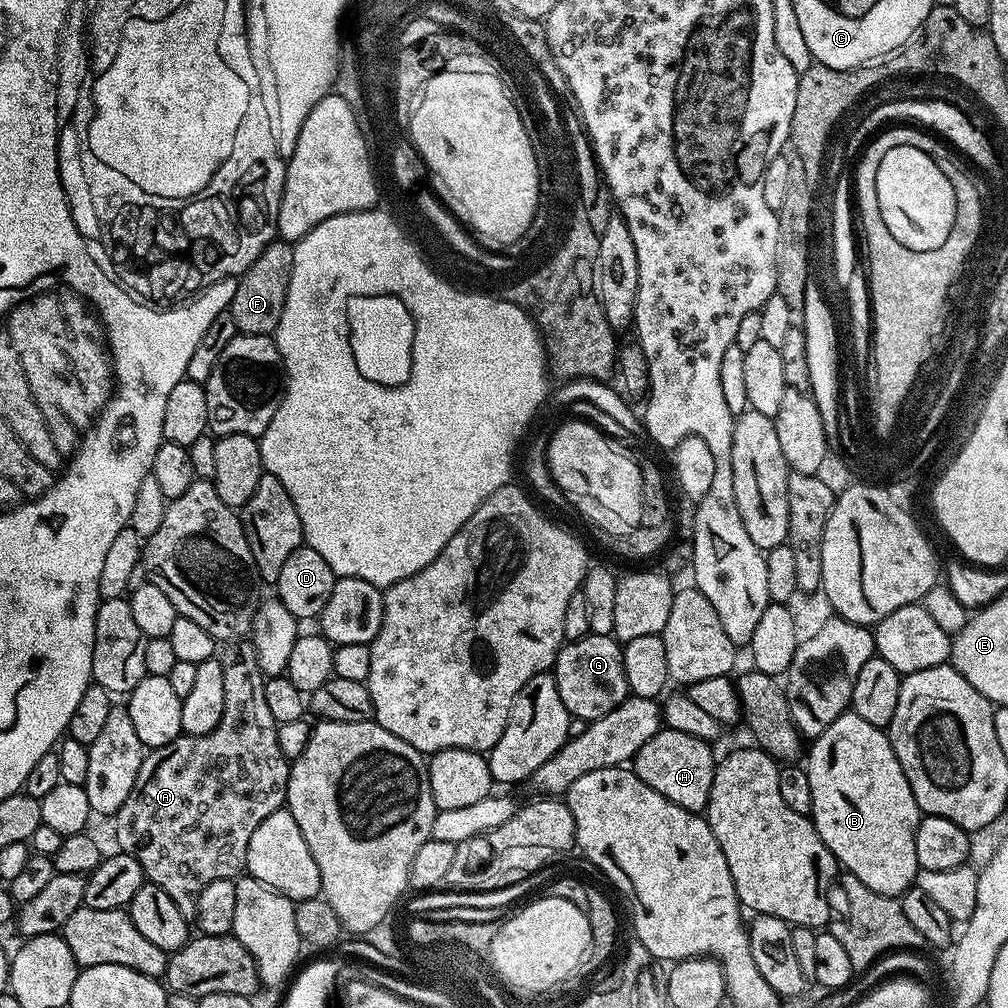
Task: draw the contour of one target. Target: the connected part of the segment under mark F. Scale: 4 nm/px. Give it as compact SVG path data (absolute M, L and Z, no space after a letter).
M279 238L273 240L261 248L258 258L254 258L250 267L236 280L238 290L234 290L230 311L237 333L246 336L272 336L275 333L286 306L286 294L294 266L292 249L293 245L289 241Z

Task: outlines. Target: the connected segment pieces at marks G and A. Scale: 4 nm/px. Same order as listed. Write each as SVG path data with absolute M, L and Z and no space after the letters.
M583 636L581 640L565 643L554 665L554 675L558 694L562 694L562 706L566 706L569 717L577 716L586 721L600 720L610 710L614 710L623 700L627 700L630 693L626 682L626 670L624 669L623 647L612 636Z
M251 639L229 640L219 649L218 659L222 666L222 683L226 690L226 702L222 710L222 718L218 718L218 726L214 726L214 730L210 730L210 734L181 735L179 738L171 740L166 746L151 749L145 755L142 766L138 770L138 778L134 782L126 802L122 802L122 806L116 811L114 817L116 840L120 843L117 844L119 851L138 858L145 877L162 890L166 890L166 894L170 894L170 898L176 903L178 910L182 910L182 914L190 922L196 919L198 894L202 894L202 890L206 890L206 886L210 886L210 882L230 880L239 877L245 871L246 850L250 846L250 837L253 836L254 830L258 830L258 826L262 826L262 822L266 822L266 818L270 818L270 814L281 811L288 798L290 761L287 756L282 754L282 750L278 746L278 738L276 737L278 725L274 714L270 714L270 705L266 703L266 686L264 685L266 677L262 666L258 666L258 650L252 645Z

